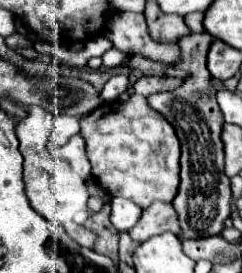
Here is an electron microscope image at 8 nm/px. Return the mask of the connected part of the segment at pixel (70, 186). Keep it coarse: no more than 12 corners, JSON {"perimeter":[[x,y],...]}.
{"perimeter":[[54,116],[16,126],[26,196],[54,224],[86,208],[84,180],[46,152]]}

